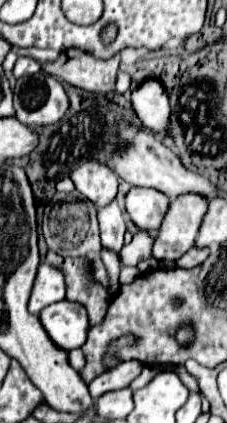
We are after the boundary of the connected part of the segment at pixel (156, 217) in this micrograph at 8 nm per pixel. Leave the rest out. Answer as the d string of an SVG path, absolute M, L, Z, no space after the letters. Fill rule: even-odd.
M132 188L126 194L126 212L136 228L140 230L158 230L162 216L168 208L168 196L148 188Z

